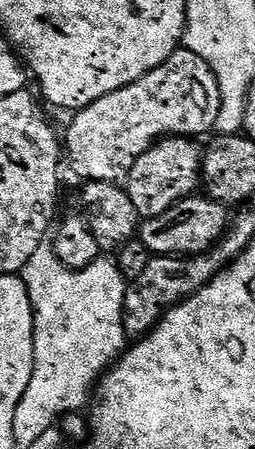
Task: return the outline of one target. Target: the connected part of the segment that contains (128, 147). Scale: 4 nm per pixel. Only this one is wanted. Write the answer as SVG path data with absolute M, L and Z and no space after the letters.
M185 48L175 50L162 66L157 66L140 80L88 104L77 111L70 122L70 131L64 134L64 154L68 166L75 170L86 182L121 183L128 175L132 164L159 138L175 136L199 136L211 133L216 124L216 116L220 116L220 84L216 84L216 76L196 52Z

